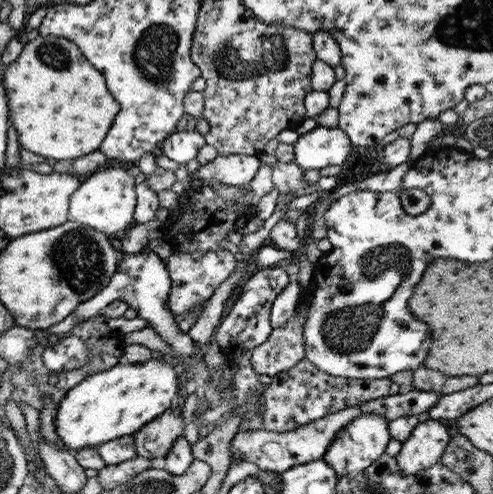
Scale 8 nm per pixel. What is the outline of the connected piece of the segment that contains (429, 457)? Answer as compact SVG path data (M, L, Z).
M429 419L427 422L419 422L396 455L400 471L404 475L413 475L416 471L440 463L452 435L446 421Z

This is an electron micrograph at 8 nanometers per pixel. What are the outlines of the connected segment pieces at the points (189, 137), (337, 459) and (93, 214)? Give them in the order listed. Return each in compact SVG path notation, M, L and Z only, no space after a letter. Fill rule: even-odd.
M175 130L157 151L178 164L186 164L197 159L200 148L206 144L205 136L197 131Z
M362 413L362 415L358 415L337 432L322 459L334 469L334 473L338 475L338 478L364 470L364 468L370 466L377 458L383 455L388 442L392 440L389 422L378 413Z
M105 168L86 177L69 200L68 221L98 230L110 240L121 238L126 229L136 225L134 211L137 204L134 177L120 168Z

